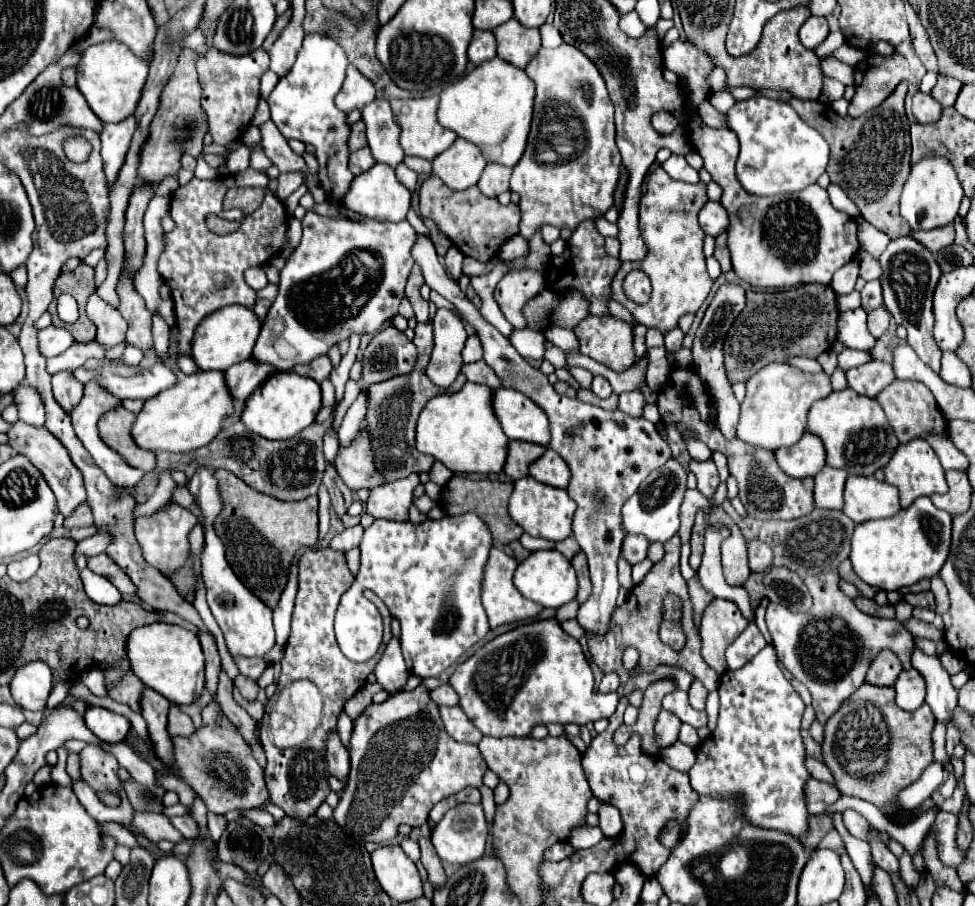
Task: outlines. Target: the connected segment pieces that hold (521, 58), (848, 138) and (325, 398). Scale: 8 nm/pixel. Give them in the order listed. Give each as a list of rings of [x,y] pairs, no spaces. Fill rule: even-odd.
[[[516,18],[492,30],[498,42],[498,58],[524,68],[540,50],[538,28],[526,28]]]
[[[908,82],[900,84],[880,108],[866,112],[860,118],[838,116],[830,104],[818,100],[800,100],[790,98],[788,104],[796,114],[812,128],[816,128],[824,140],[830,144],[830,162],[828,176],[832,184],[838,184],[850,200],[858,206],[864,220],[888,234],[890,238],[900,238],[910,234],[908,222],[898,212],[898,200],[902,186],[910,174],[910,122],[904,114],[904,96]],[[888,152],[888,158],[886,158]]]
[[[324,380],[320,386],[322,386],[322,406],[333,408],[337,404],[337,400],[334,398],[334,386],[330,384],[330,380]]]

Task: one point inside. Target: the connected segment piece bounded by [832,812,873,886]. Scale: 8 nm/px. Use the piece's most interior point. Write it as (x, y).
(859, 851)

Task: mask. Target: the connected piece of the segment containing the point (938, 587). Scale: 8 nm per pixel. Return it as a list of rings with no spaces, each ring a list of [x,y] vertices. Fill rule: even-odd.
[[[936,574],[936,576],[932,576],[930,578],[932,580],[932,592],[934,592],[934,596],[936,596],[936,612],[938,614],[944,614],[944,610],[948,608],[948,594],[946,594],[946,588],[944,588],[944,582],[940,580],[940,576]]]

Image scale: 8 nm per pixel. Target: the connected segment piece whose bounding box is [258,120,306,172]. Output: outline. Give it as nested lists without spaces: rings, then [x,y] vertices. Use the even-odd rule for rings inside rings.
[[[272,120],[260,124],[258,128],[260,128],[260,134],[262,134],[260,148],[264,150],[264,154],[272,160],[272,164],[280,172],[294,172],[294,170],[306,172],[304,158],[298,156],[296,152],[292,152],[292,148],[288,146],[288,140],[280,134],[280,130],[276,128],[276,124]]]

